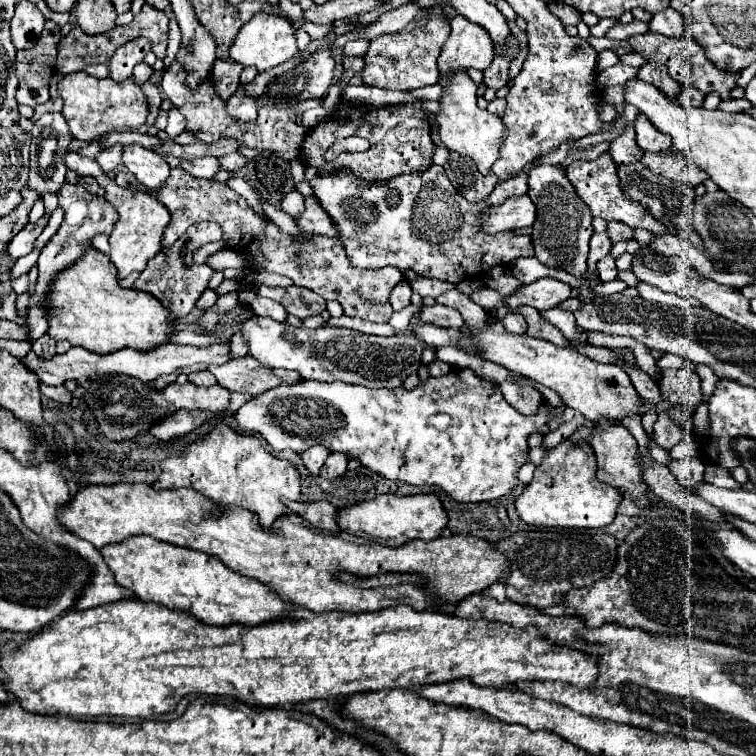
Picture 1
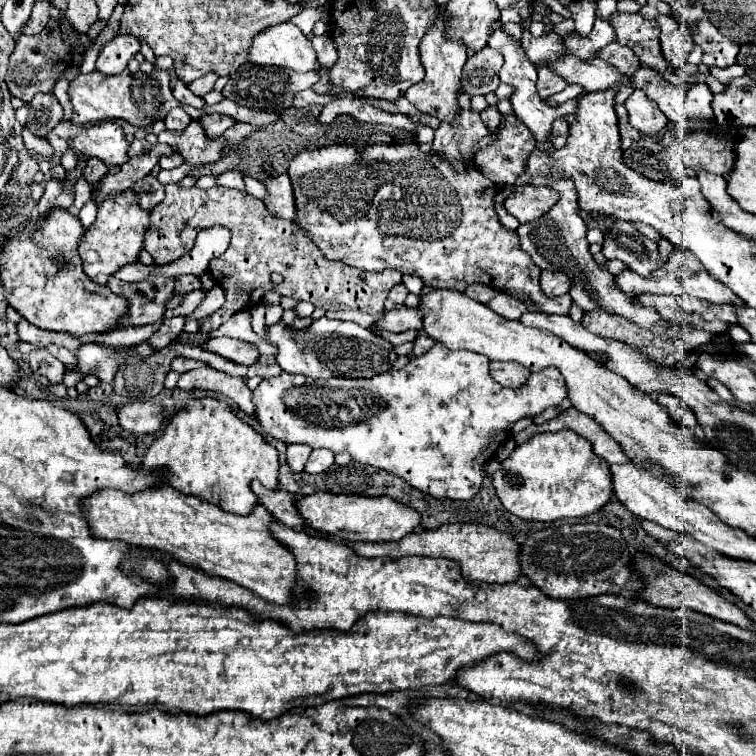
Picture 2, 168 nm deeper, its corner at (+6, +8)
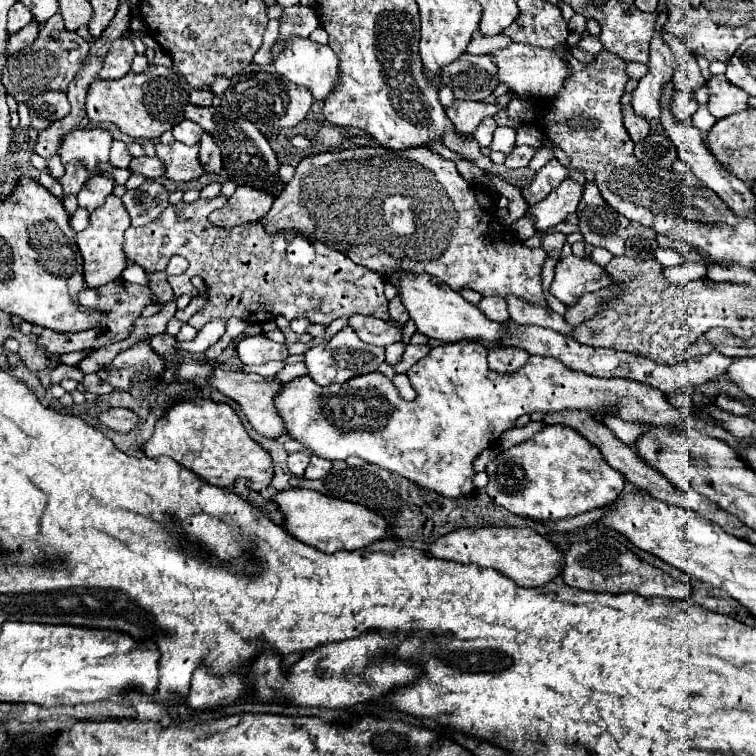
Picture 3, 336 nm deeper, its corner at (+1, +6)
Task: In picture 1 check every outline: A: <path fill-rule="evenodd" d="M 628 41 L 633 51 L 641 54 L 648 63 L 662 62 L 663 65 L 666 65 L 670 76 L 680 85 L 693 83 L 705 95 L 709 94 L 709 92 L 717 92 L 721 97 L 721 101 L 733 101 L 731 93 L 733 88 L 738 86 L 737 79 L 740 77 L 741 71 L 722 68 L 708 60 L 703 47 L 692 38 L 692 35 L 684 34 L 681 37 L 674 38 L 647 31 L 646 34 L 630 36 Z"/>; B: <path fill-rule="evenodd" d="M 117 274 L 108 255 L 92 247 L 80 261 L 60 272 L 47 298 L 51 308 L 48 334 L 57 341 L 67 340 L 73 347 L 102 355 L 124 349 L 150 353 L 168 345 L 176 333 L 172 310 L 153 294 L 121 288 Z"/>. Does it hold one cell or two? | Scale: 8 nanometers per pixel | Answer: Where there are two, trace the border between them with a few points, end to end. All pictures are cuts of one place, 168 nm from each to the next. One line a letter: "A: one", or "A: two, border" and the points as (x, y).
A: one
B: one

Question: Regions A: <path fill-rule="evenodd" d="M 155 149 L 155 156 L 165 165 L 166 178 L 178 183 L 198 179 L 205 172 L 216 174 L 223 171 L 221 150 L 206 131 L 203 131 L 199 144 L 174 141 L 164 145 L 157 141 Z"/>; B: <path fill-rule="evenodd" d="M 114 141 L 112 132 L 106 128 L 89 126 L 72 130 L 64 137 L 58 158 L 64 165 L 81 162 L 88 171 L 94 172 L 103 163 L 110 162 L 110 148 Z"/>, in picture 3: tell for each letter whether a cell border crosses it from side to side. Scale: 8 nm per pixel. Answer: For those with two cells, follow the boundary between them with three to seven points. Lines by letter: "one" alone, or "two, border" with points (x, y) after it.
A: two, border (199, 142), (198, 157), (205, 171)
B: one

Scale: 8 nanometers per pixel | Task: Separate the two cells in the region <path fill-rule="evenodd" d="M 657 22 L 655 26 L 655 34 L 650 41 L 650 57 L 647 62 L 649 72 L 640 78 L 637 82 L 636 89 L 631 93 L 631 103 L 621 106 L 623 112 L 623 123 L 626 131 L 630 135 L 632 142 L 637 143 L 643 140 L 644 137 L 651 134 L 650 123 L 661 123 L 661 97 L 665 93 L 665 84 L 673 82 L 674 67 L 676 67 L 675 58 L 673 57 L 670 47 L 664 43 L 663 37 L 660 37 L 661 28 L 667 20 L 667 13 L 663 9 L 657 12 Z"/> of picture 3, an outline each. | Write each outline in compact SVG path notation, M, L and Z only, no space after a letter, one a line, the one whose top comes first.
M663 9L657 12L655 34L650 41L650 57L647 62L649 72L640 78L636 89L631 93L631 106L634 113L643 117L649 123L661 123L661 97L665 93L665 84L673 82L674 67L676 67L670 47L660 37L661 28L667 20Z
M631 103L622 105L621 110L623 112L624 126L632 142L640 142L640 140L643 140L648 134L651 134L651 124L643 117L634 113Z

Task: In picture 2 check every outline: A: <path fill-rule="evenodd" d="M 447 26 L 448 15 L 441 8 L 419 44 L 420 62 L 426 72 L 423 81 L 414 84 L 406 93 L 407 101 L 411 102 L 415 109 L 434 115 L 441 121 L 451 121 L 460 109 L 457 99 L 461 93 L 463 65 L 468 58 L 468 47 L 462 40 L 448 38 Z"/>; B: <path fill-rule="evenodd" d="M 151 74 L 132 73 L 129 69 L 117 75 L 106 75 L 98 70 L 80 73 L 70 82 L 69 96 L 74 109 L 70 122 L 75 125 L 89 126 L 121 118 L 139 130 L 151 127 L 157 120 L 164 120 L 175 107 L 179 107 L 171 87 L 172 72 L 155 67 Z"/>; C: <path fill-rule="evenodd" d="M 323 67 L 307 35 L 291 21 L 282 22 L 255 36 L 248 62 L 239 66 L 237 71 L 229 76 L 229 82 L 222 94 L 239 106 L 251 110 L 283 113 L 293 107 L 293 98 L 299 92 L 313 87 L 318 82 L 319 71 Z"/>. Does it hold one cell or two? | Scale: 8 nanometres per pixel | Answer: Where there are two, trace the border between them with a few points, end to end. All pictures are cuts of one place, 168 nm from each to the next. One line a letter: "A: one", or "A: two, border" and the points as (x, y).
A: one
B: one
C: two, border (248, 61), (265, 66), (289, 68), (296, 72), (311, 71), (318, 73)

